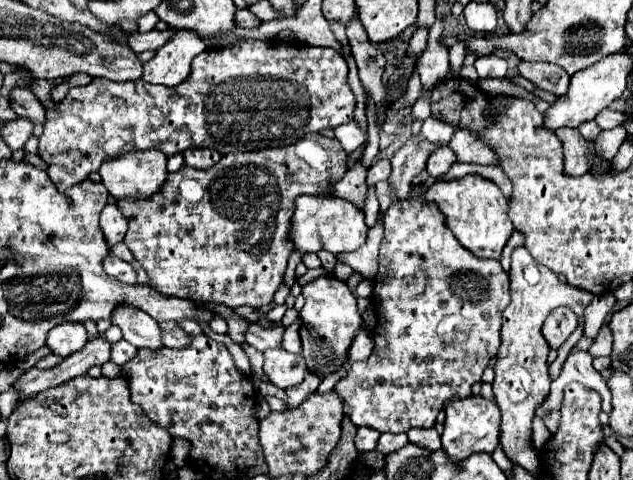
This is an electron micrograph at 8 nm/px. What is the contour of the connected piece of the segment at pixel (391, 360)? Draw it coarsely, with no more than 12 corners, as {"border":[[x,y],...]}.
{"border":[[424,186],[384,214],[356,426],[432,428],[498,352],[510,280]]}

